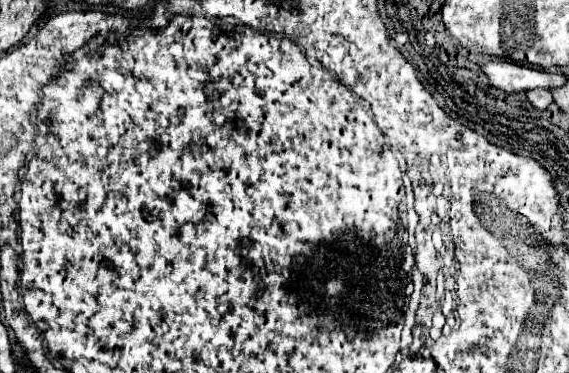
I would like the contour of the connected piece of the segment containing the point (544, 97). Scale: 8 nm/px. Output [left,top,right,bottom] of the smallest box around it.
[527,90,553,108]

